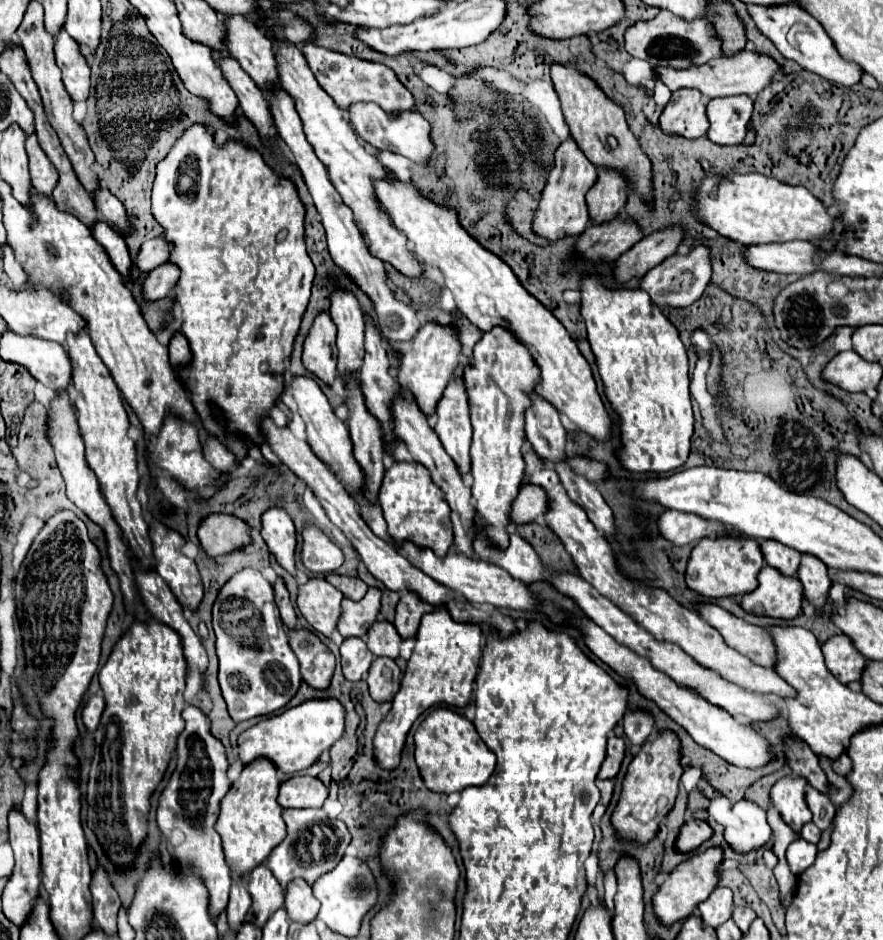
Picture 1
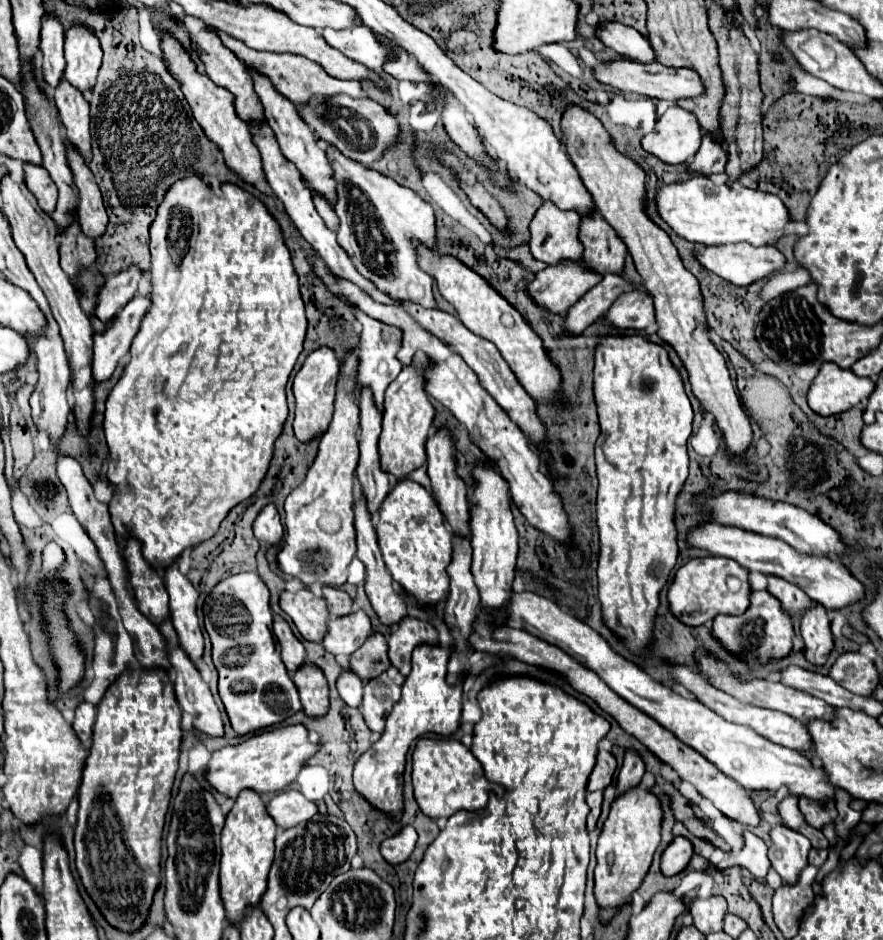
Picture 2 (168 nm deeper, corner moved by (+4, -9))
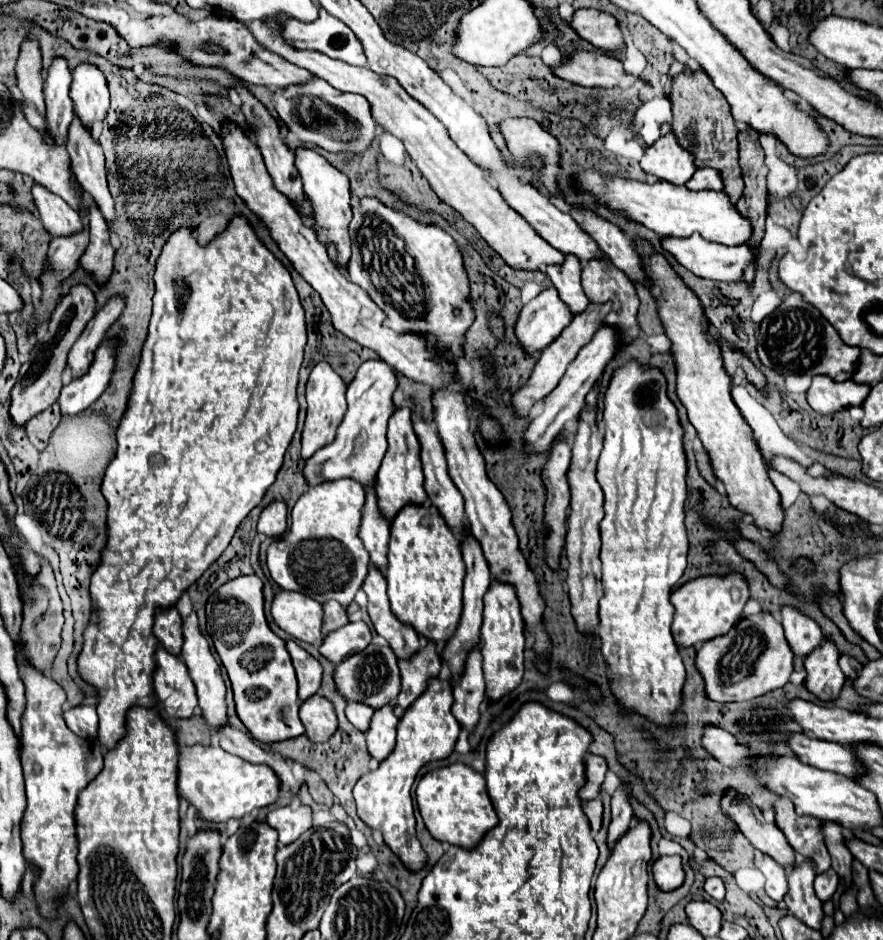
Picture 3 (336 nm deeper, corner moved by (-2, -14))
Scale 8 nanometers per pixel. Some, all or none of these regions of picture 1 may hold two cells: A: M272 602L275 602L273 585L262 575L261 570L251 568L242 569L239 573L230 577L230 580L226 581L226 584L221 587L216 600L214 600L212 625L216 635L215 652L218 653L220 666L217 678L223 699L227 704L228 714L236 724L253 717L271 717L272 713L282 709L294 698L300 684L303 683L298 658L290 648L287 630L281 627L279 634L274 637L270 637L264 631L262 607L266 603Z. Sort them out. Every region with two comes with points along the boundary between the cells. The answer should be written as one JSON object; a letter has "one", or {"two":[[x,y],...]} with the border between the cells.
{"A":"one"}

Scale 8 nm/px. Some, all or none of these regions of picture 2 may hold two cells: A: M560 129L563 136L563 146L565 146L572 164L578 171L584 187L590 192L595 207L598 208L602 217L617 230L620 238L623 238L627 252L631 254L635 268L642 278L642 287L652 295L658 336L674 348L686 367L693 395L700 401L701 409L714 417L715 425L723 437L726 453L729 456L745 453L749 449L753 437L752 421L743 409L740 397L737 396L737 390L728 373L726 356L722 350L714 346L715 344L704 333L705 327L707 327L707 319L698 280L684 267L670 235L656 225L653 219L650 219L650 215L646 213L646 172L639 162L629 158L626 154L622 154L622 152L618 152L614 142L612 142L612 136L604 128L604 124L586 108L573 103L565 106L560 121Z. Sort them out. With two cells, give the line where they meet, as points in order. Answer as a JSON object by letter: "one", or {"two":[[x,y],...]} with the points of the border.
{"A":"one"}

